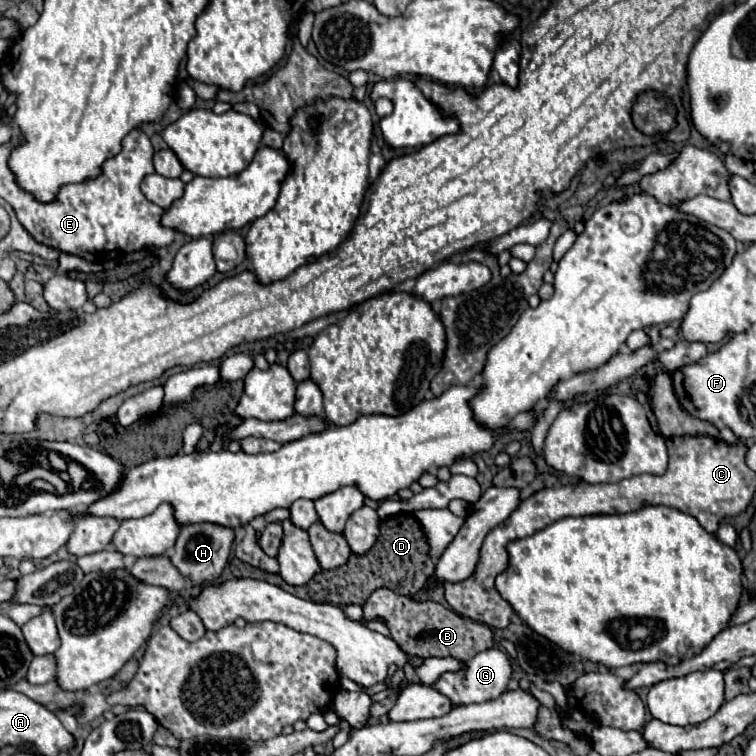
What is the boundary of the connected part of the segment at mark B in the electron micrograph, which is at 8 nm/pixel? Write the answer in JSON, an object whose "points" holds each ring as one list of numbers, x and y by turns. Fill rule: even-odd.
{"points":[[376,589,366,605,364,605,364,617,366,619,376,619,382,617,386,627,390,629,392,641,406,653,410,655,420,655,420,657,454,657,460,661,466,661,474,657,480,651,486,651,492,647,492,631,486,625,480,625,470,619,458,617,452,609,446,609,440,603,434,601,414,601,412,597,398,595,390,589],[420,611,428,611,428,619,420,621]]}

